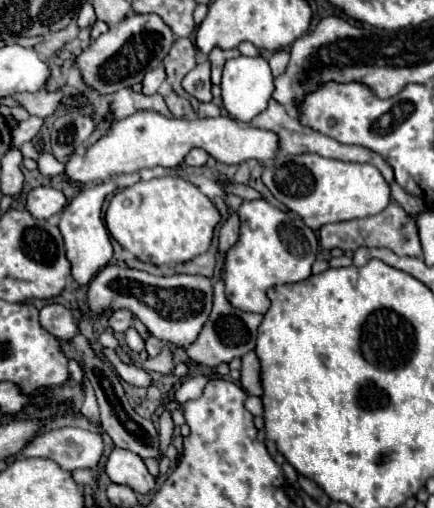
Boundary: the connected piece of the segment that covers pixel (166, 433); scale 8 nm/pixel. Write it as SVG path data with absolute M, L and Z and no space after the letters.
M164 410L160 414L160 444L164 448L168 448L170 440L172 440L172 434L174 434L174 422L172 422L172 412L170 410Z

